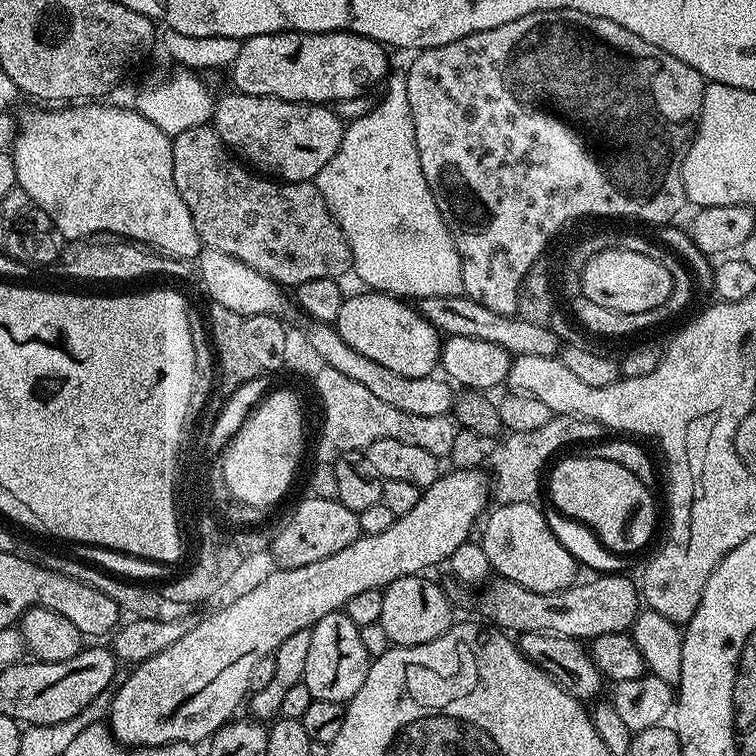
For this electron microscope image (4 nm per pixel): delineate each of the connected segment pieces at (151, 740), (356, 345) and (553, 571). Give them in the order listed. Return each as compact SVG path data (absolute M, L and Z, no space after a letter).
M481 469L448 470L429 488L423 489L412 509L397 516L387 530L382 530L382 534L362 534L357 540L350 542L350 546L338 550L338 554L330 554L330 558L322 558L322 562L310 562L310 566L277 567L254 590L238 598L236 602L217 607L216 613L209 620L193 623L188 632L182 634L178 642L174 642L174 646L166 646L162 654L154 654L154 658L144 660L129 671L132 673L125 678L124 685L115 689L113 706L106 719L111 727L112 737L117 744L132 750L163 744L196 746L199 745L199 740L207 741L237 715L236 707L245 703L250 692L250 670L254 670L258 658L273 655L276 648L282 646L286 638L290 638L290 634L298 634L298 630L303 628L311 629L313 624L326 618L326 614L341 611L344 604L354 598L354 594L371 588L383 590L398 578L419 576L427 573L427 568L432 568L435 564L443 565L450 554L458 550L458 546L469 543L468 531L471 530L472 523L485 515L489 504L490 480Z
M360 290L357 296L349 295L345 299L342 310L338 310L334 327L336 333L346 342L346 346L358 350L358 354L366 354L366 358L378 362L378 366L387 366L389 370L394 370L394 374L406 374L406 378L422 378L437 371L442 347L441 333L434 326L430 326L430 322L426 322L426 318L422 318L419 310L407 299L390 296L386 292Z
M535 503L502 504L493 507L483 521L482 547L497 577L518 582L518 586L526 586L526 590L534 590L538 594L561 592L577 583L578 563L558 542L543 511L536 507Z

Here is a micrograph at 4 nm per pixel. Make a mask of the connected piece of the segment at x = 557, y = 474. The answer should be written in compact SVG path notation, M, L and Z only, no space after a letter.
M573 454L559 460L555 461L552 477L546 480L546 492L552 495L551 507L587 525L612 552L633 554L651 542L656 528L656 504L649 485L638 482L638 478L618 466L618 462L606 462L606 458Z

